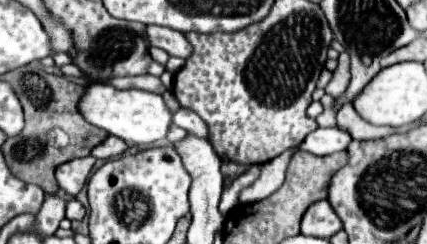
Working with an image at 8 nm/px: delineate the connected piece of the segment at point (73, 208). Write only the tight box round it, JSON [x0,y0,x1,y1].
[66,199,86,221]

